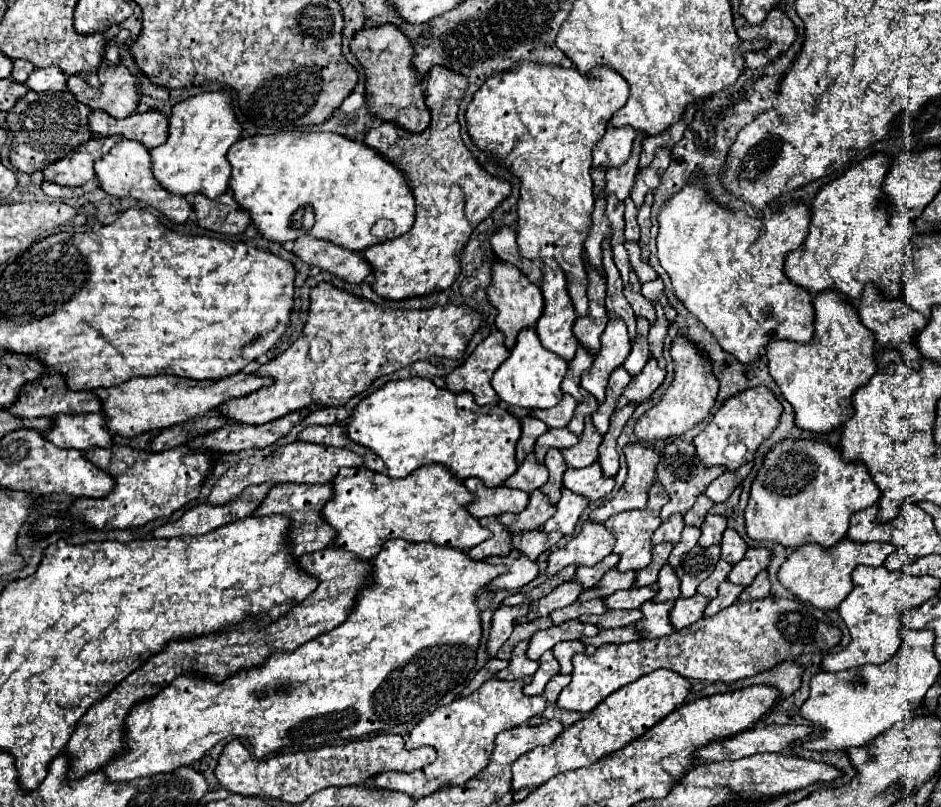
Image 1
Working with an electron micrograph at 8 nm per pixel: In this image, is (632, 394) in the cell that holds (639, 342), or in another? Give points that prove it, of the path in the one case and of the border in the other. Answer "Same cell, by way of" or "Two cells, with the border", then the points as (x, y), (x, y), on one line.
Two cells, with the border (631, 376), (640, 373), (640, 371), (644, 368), (644, 365), (646, 365), (648, 359), (651, 356)

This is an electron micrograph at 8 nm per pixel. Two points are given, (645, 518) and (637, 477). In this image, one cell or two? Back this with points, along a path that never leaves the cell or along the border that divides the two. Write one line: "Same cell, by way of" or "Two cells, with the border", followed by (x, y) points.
Two cells, with the border (604, 523), (612, 515), (616, 515), (616, 513), (645, 509), (649, 503), (648, 491), (656, 480)

